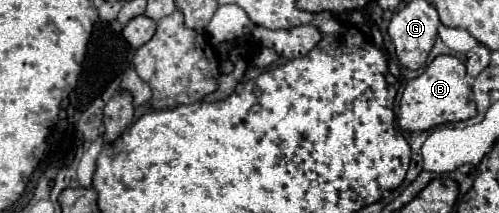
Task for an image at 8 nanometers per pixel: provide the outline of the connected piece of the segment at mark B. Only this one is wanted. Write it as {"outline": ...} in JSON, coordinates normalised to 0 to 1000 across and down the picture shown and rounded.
{"outline":[[[880,258],[864,286],[864,305],[840,362],[816,380],[804,493],[800,493],[800,596],[808,615],[856,615],[884,577],[932,568],[956,540],[952,474],[944,446],[944,408],[932,371],[932,305],[924,277],[908,258]]]}

